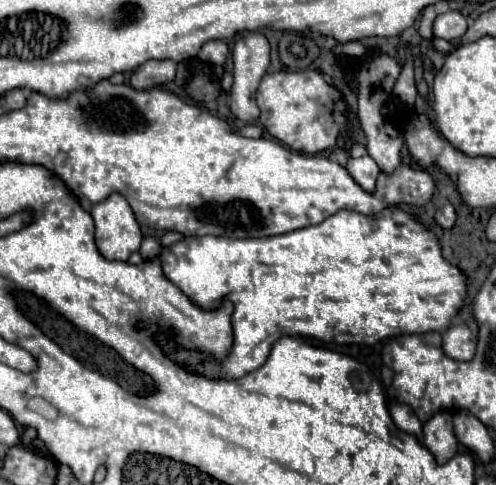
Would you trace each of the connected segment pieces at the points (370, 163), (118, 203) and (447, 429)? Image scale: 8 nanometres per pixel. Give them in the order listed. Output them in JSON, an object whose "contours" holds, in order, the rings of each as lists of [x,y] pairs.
{"contours":[[[[362,156],[362,158],[348,158],[346,162],[346,170],[352,174],[352,178],[368,192],[374,190],[376,184],[376,176],[380,172],[378,164],[370,158],[370,156]]],[[[110,194],[90,210],[96,226],[96,246],[106,260],[126,262],[140,248],[142,232],[122,194]]],[[[440,412],[424,424],[424,446],[438,464],[446,464],[458,452],[458,442],[452,428],[452,414]]]]}

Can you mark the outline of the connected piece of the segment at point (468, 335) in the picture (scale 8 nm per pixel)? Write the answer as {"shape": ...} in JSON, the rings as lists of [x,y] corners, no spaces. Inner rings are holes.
{"shape":[[[454,322],[442,334],[444,354],[454,360],[470,360],[476,350],[476,336],[462,322]]]}

